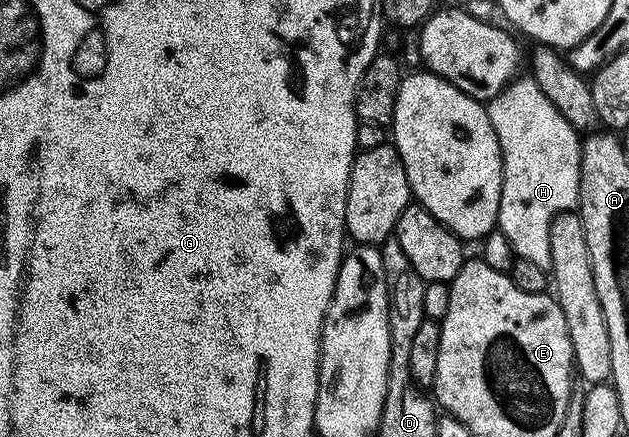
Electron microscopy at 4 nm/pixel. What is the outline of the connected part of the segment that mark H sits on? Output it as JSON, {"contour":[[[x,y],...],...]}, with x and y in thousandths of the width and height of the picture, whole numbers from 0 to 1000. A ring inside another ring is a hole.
{"contour":[[[822,176],[798,204],[784,227],[774,229],[779,286],[785,286],[785,304],[792,314],[795,357],[801,364],[801,403],[798,405],[798,442],[795,444],[795,476],[789,508],[792,524],[804,533],[804,551],[817,570],[822,593],[849,597],[849,606],[876,613],[874,588],[874,515],[881,497],[895,483],[911,481],[922,460],[922,332],[924,311],[874,240],[868,213],[855,204],[855,195],[844,176]]]}

